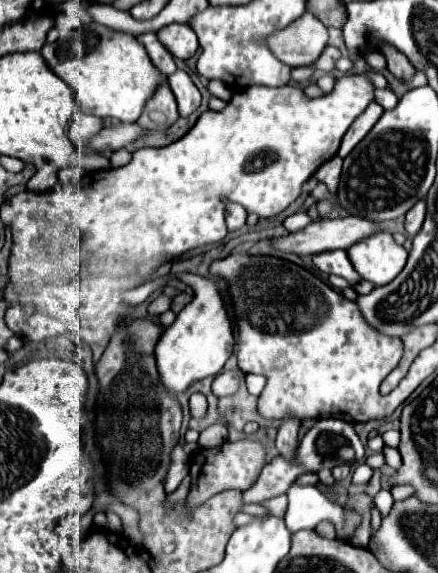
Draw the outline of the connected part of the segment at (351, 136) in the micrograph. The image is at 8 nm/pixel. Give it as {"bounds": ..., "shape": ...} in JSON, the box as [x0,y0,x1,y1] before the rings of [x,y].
{"bounds":[338,101,384,157],"shape":[[[372,101],[372,103],[366,107],[366,111],[350,125],[350,129],[346,131],[346,135],[342,137],[338,155],[340,155],[340,157],[346,157],[346,155],[364,139],[364,135],[376,125],[376,121],[380,119],[382,113],[384,113],[384,109],[382,109],[376,101]]]}

